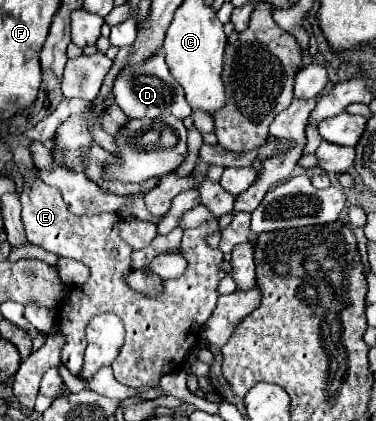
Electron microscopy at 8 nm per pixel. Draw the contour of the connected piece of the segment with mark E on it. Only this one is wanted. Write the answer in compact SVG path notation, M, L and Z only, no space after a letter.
M34 178L34 182L30 182L30 186L26 186L24 180L24 190L22 190L22 224L26 230L26 238L28 242L46 248L48 252L60 254L64 258L74 258L80 262L86 262L86 266L90 266L90 278L86 284L76 286L68 292L68 296L64 298L62 306L58 308L58 318L56 324L58 328L64 332L66 336L66 346L62 350L62 364L66 364L66 368L72 374L78 374L82 370L82 356L84 356L84 348L87 346L86 338L84 338L84 328L90 322L92 316L102 314L102 312L114 312L126 328L126 338L124 338L124 346L120 350L112 370L114 370L114 378L126 386L154 386L158 384L158 380L176 370L178 366L184 364L188 350L196 344L198 340L198 330L200 326L210 318L212 310L216 308L216 298L218 298L218 282L226 276L226 272L222 270L222 252L216 248L206 246L204 238L208 234L212 234L214 230L218 230L218 222L208 222L202 224L200 228L192 228L192 230L184 230L182 236L182 256L188 260L188 268L180 278L168 280L164 282L164 292L158 298L146 298L140 292L130 290L124 284L124 276L130 272L130 254L132 248L120 240L118 236L118 216L114 212L110 214L100 214L100 216L78 216L78 214L70 214L70 210L66 208L62 194L58 188L52 188L48 184L44 184L40 178Z

